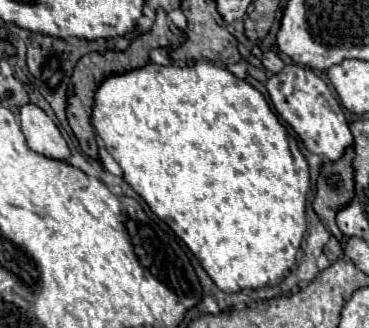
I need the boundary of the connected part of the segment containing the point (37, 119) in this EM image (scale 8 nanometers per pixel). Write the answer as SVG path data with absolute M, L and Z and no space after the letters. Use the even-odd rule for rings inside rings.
M27 103L19 109L19 123L21 131L27 139L27 145L51 159L69 159L69 147L59 133L57 125L51 121L51 117L37 105Z

